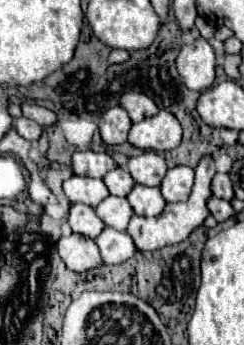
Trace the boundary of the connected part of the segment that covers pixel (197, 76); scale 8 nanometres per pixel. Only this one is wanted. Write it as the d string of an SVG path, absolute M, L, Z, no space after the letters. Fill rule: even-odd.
M195 39L191 45L183 45L177 57L177 69L183 77L183 83L193 91L203 91L213 85L215 81L215 51L203 39Z

